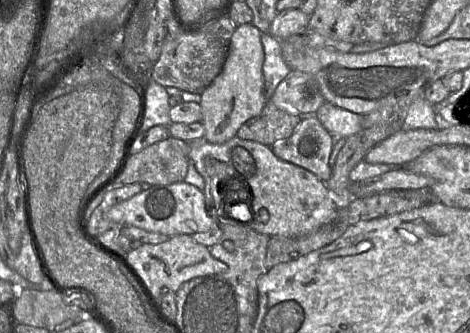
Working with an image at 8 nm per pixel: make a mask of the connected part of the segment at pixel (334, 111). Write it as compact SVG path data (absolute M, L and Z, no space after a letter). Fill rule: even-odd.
M328 102L320 106L314 115L335 139L346 139L363 129L362 115Z

